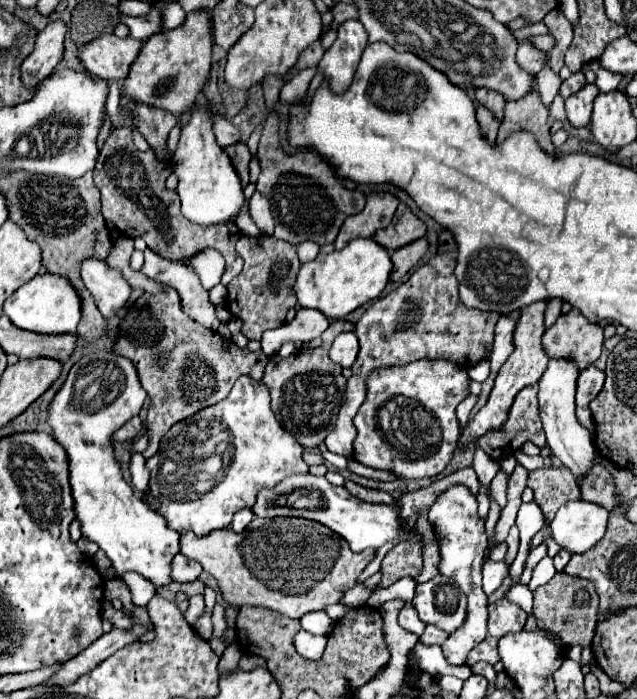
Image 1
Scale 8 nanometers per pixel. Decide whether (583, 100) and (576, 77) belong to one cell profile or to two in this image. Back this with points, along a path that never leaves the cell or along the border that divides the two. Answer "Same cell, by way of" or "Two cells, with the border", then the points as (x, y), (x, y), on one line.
Two cells, with the border (564, 99), (567, 99), (569, 96), (575, 95), (575, 92), (578, 92), (583, 86), (585, 86), (586, 83)

